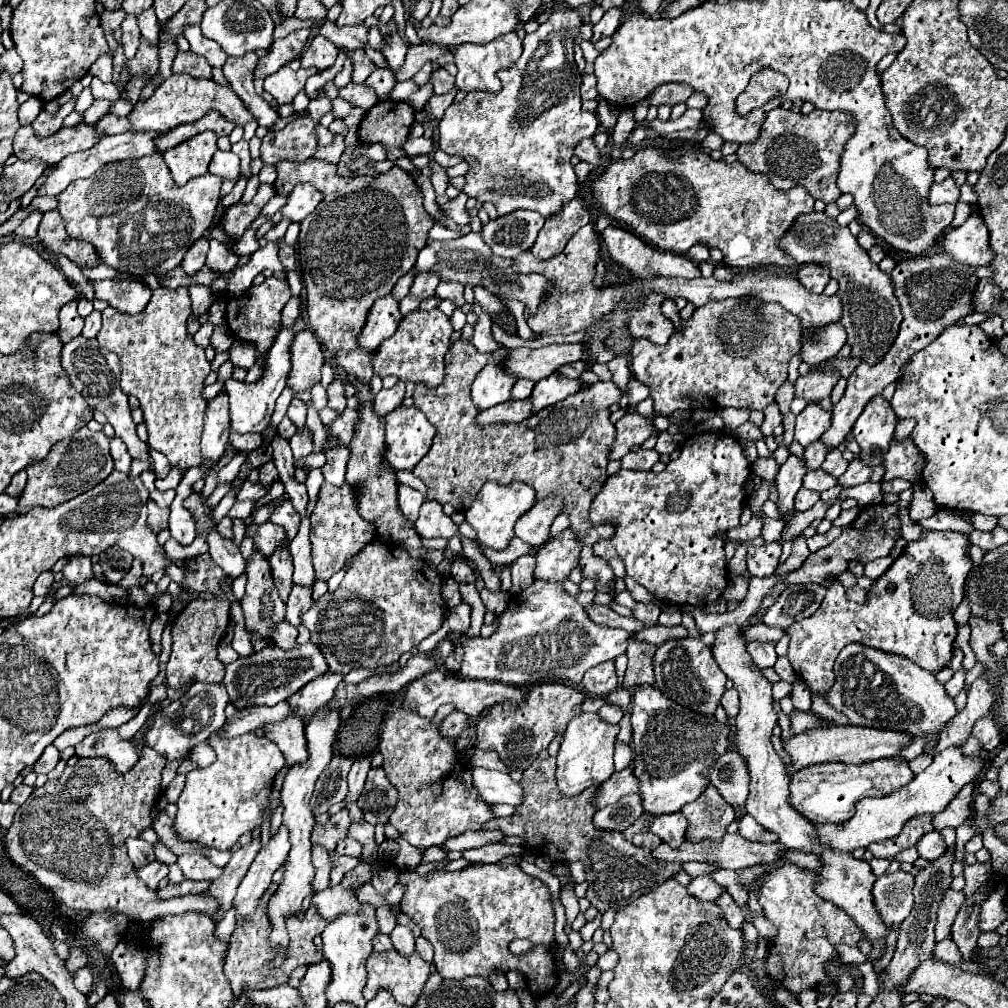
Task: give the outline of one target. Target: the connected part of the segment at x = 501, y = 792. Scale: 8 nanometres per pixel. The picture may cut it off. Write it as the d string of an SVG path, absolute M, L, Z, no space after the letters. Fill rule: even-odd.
M472 768L474 786L480 790L480 796L488 804L512 804L518 806L524 800L522 786L510 778L510 774L494 772L486 768Z

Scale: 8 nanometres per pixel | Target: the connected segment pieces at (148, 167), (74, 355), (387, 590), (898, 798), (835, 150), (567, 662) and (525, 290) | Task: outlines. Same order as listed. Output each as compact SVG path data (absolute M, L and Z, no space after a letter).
M148 154L138 160L120 160L102 166L98 170L98 180L94 174L90 178L72 182L58 196L58 212L66 220L68 234L72 238L92 242L106 266L112 266L132 276L158 276L180 266L188 248L210 228L220 198L220 186L222 178L216 178L208 172L200 178L192 178L184 188L178 188L170 176L162 154Z
M78 336L70 344L64 346L64 350L62 350L62 366L68 372L74 388L84 396L84 400L92 408L100 410L108 418L108 422L116 430L116 436L126 444L130 456L136 458L136 460L152 462L150 454L148 454L148 446L136 434L136 424L132 422L130 408L128 408L128 396L120 390L120 362L118 362L116 354L104 350L98 344L96 338L86 340L86 338Z
M380 540L370 542L346 568L346 576L332 594L318 598L308 612L302 614L302 624L310 630L310 642L324 654L330 672L346 676L350 670L364 666L388 666L402 654L412 652L424 638L434 634L444 618L448 606L442 598L442 578L426 560L412 558L402 546L392 546Z
M952 746L946 748L942 752L936 754L936 758L932 760L932 764L918 774L908 786L884 796L884 798L864 798L862 802L856 804L856 814L852 820L848 820L842 826L814 826L820 834L820 840L824 842L824 846L832 846L836 850L842 852L854 852L856 848L866 848L872 842L884 842L884 840L892 840L896 838L904 824L920 814L938 814L940 810L944 810L950 800L958 794L960 788L964 788L966 784L974 782L978 778L978 774L982 772L982 768L986 766L986 758L984 756L964 756L962 748Z
M776 108L768 114L760 138L754 144L742 144L738 148L738 160L758 174L768 174L772 186L778 190L794 188L796 184L806 186L814 200L836 202L842 194L836 186L840 172L840 154L844 144L856 132L854 116L848 112L826 112L814 110L810 114L794 114L784 108Z
M534 580L526 590L514 594L500 620L500 628L490 638L458 638L464 656L460 674L476 680L496 680L512 686L532 682L568 680L576 686L588 668L614 660L628 648L630 634L620 628L594 624L574 596L566 594L562 584Z
M464 234L458 240L446 240L446 242L438 242L438 240L430 240L422 252L418 254L418 262L414 266L420 272L430 272L430 270L438 270L442 280L456 280L460 284L482 284L486 286L494 296L506 296L506 298L514 298L524 302L524 306L530 310L530 314L536 312L536 308L540 306L540 298L552 290L552 282L548 282L542 274L512 274L512 260L508 258L500 258L496 254L492 254L490 246L484 244L480 234Z

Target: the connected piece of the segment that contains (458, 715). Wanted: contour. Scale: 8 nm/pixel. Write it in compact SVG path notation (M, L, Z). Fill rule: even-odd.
M455 710L440 724L440 734L446 738L456 739L469 723L470 719L465 713Z

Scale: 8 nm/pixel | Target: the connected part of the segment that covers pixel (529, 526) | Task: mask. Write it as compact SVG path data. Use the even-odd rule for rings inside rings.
M548 496L532 506L528 514L520 516L516 522L516 536L538 548L550 538L550 526L554 518L564 510L564 502L560 496Z

